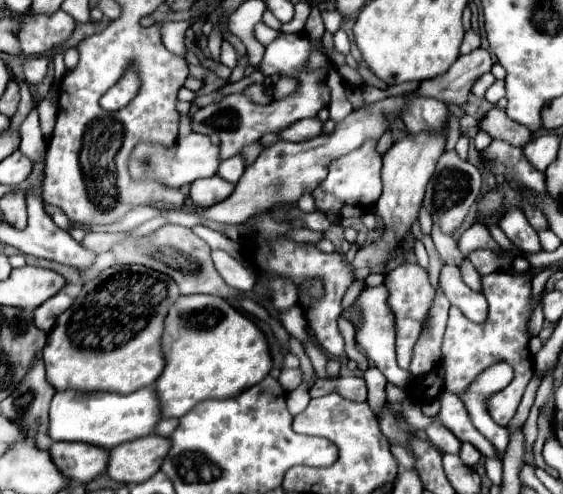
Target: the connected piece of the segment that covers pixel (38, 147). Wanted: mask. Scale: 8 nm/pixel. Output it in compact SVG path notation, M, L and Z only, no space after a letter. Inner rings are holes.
M37 109L27 115L27 119L21 123L19 131L21 131L21 147L19 147L19 151L23 155L27 155L33 165L35 163L43 163L45 151L47 151L47 143L43 141L43 135L41 135L41 129L39 129Z

